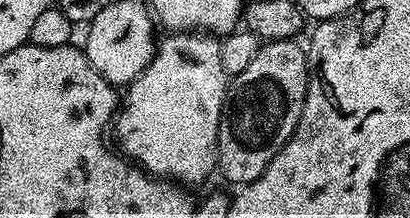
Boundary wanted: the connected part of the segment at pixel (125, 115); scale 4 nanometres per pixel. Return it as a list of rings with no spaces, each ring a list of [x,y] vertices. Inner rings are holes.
[[[170,33],[165,36],[167,39],[157,44],[154,49],[154,56],[149,65],[125,88],[124,98],[116,112],[116,118],[112,123],[112,131],[118,134],[118,143],[123,147],[121,150],[135,164],[141,166],[142,170],[149,171],[155,177],[161,177],[167,181],[173,181],[179,185],[191,185],[190,183],[202,183],[210,174],[215,174],[218,166],[218,130],[220,121],[224,114],[224,108],[228,98],[228,76],[224,69],[224,61],[220,61],[221,42],[209,33]]]

